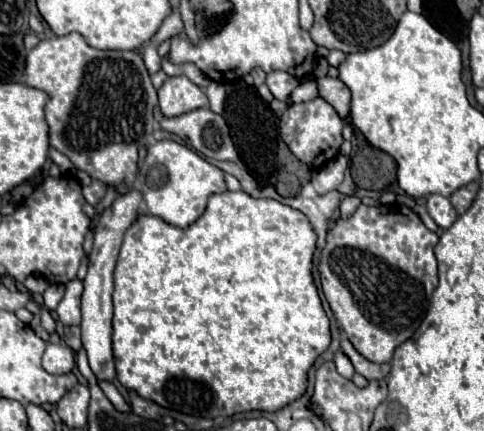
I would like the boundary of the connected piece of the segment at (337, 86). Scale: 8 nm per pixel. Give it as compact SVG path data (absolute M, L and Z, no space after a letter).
M321 77L317 81L319 85L319 95L331 103L335 107L335 111L341 115L341 119L345 121L345 137L351 139L351 131L353 131L353 125L351 125L351 117L349 117L349 107L351 107L351 91L349 87L337 79L337 77Z

